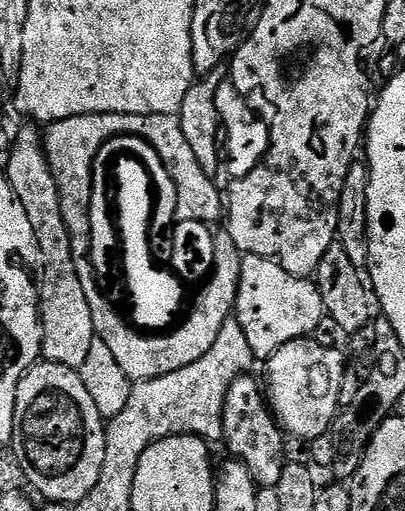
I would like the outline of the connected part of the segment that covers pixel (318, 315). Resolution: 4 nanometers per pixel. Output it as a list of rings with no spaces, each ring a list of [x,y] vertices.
[[[248,254],[242,259],[242,271],[238,277],[236,317],[240,328],[244,328],[244,336],[248,336],[248,348],[252,348],[255,359],[268,360],[284,344],[313,335],[313,330],[324,322],[322,297],[317,285],[310,278],[297,278],[284,272],[284,268],[280,268],[277,262]]]

